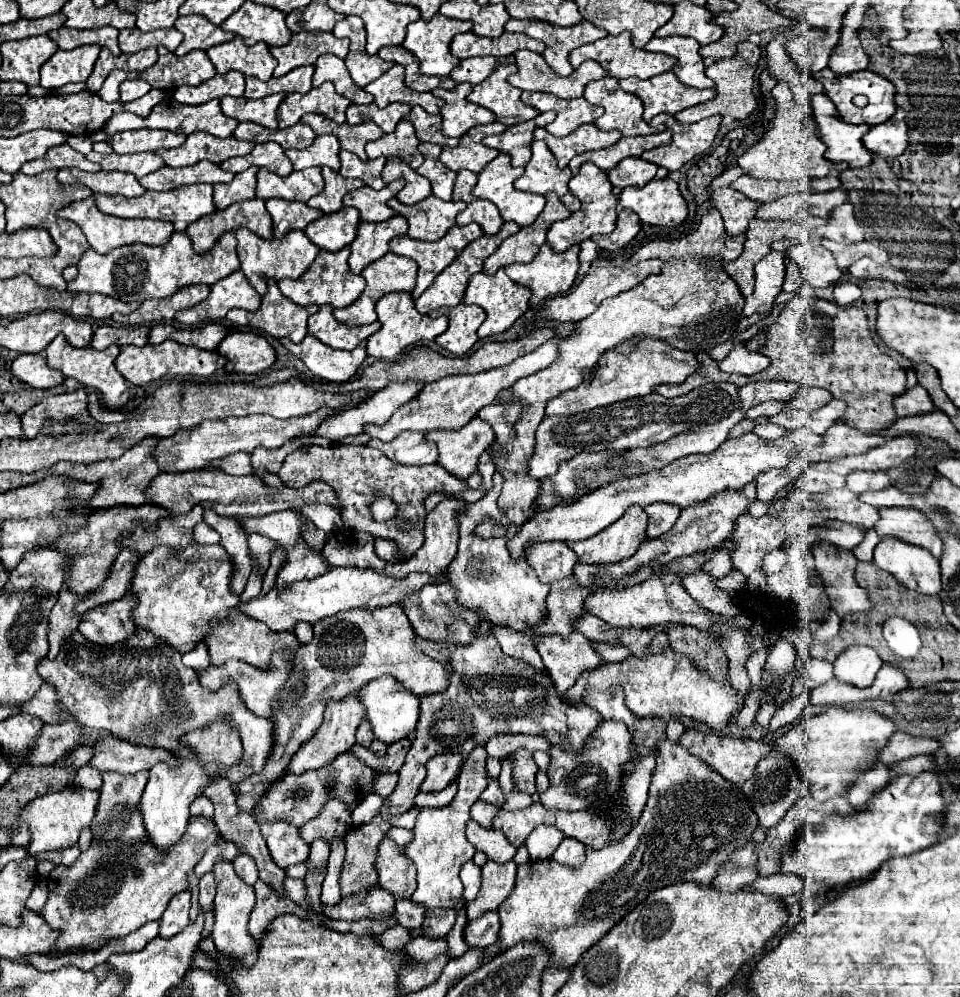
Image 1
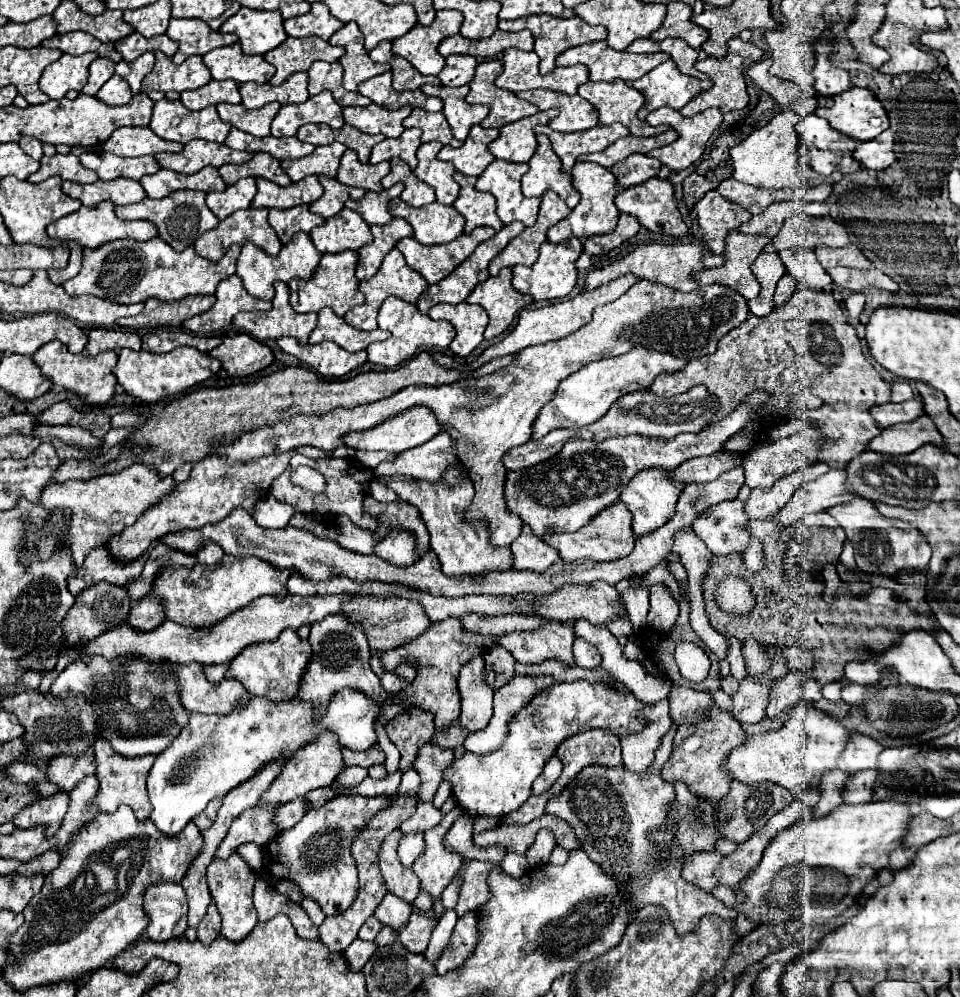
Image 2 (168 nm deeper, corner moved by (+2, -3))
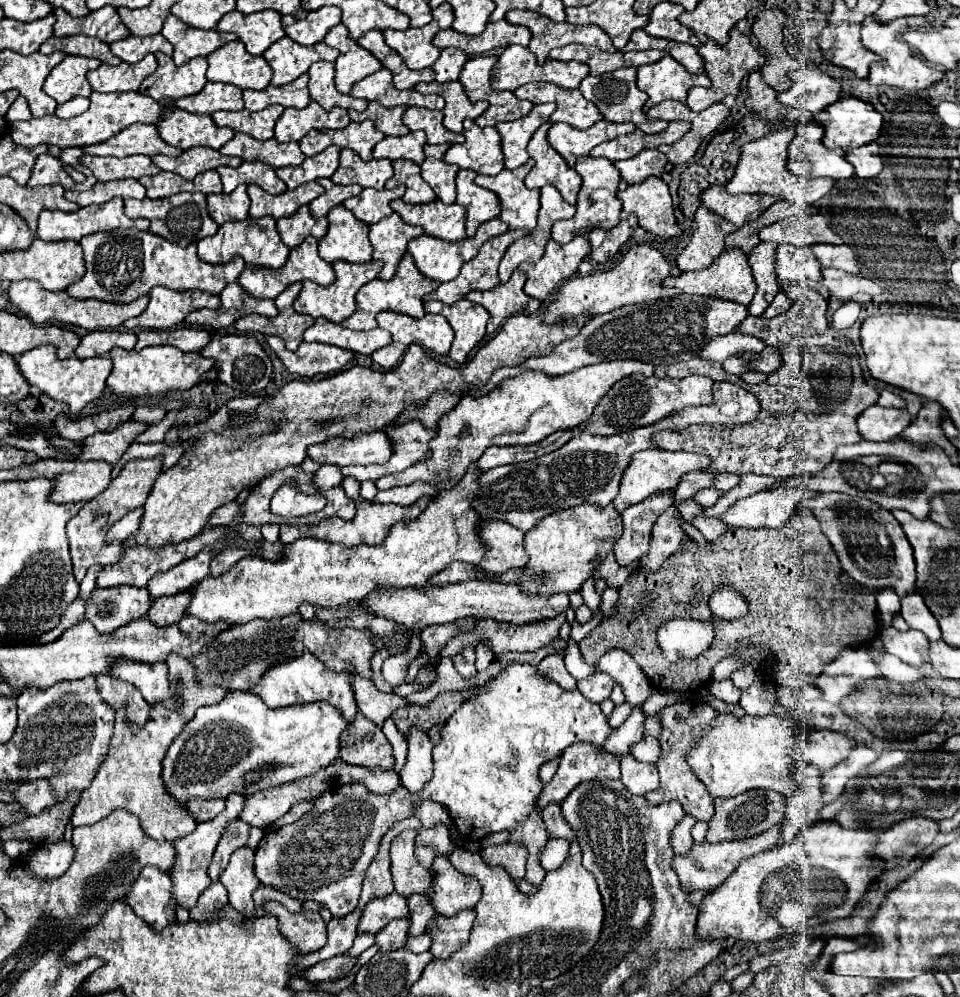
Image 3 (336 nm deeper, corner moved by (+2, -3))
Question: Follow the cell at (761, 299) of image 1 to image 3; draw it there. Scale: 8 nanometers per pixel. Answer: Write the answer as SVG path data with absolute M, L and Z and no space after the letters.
M759 242L757 248L753 248L747 254L749 264L753 268L755 284L757 284L755 298L749 304L751 316L761 316L765 312L765 308L773 302L775 294L779 292L779 284L777 284L777 276L775 276L775 264L773 264L775 248L777 248L775 242Z

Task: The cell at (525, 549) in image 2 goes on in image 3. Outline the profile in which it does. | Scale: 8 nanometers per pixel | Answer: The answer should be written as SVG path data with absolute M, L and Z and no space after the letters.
M487 522L479 524L479 538L485 546L485 556L477 566L487 576L499 576L507 570L521 568L527 562L527 554L523 548L523 532L505 522Z

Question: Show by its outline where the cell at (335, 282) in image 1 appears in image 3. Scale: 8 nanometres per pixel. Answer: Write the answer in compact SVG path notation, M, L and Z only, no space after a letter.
M369 260L365 264L349 264L349 262L335 262L333 270L337 274L337 280L331 286L319 286L315 282L305 280L303 282L303 290L295 300L295 310L299 314L307 314L311 318L327 318L331 322L343 322L347 316L351 316L355 312L355 294L357 290L371 282L373 278L377 278L379 270L383 268L381 260Z

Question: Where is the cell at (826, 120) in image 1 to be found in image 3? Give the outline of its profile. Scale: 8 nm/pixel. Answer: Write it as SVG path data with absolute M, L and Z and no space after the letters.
M809 120L809 122L797 126L797 134L789 144L789 160L787 160L789 172L793 172L797 176L805 176L805 178L821 178L821 176L833 178L833 180L851 178L853 176L853 166L845 160L845 152L841 148L833 148L833 150L825 148L821 138L823 138L821 124Z

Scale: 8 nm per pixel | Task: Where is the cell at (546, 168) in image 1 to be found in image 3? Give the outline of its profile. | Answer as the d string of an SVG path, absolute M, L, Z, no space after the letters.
M547 122L529 140L527 152L535 160L535 166L527 174L525 186L543 188L545 184L553 184L569 204L575 204L577 192L581 188L581 176L575 168L569 168L557 152L553 152L551 144L547 142L547 130L551 126L553 122Z

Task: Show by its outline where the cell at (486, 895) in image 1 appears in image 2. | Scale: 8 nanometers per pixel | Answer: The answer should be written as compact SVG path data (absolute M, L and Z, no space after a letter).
M469 862L465 872L463 872L463 886L459 890L459 900L457 900L457 916L463 916L467 912L477 910L481 904L489 902L489 868L493 864L485 862Z

